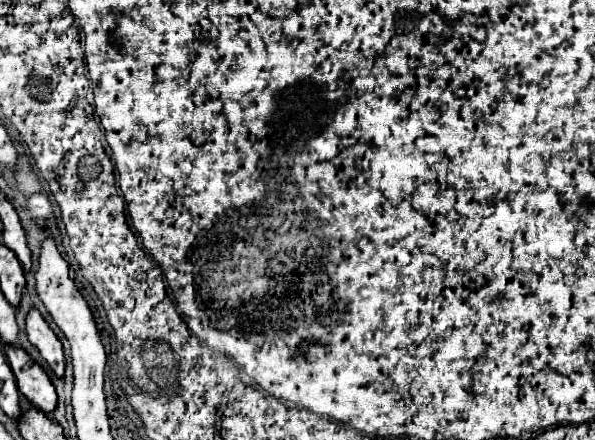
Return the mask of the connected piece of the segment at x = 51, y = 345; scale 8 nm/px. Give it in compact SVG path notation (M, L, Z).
M31 308L25 318L27 324L27 336L33 346L41 352L41 356L49 362L53 372L57 376L63 376L65 372L65 358L63 358L63 346L55 332L49 328L49 324L43 320L41 312L37 308Z

